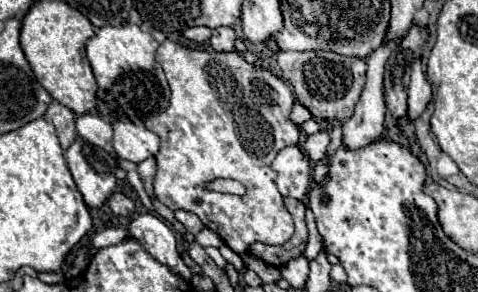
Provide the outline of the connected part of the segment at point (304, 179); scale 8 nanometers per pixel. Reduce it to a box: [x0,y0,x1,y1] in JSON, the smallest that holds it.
[271,146,313,200]

